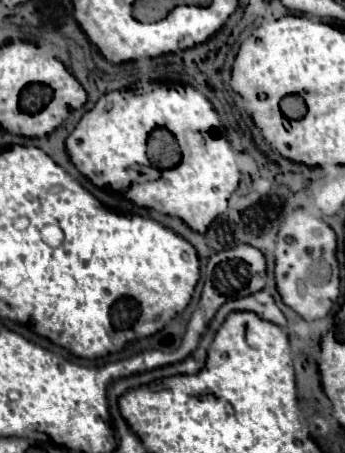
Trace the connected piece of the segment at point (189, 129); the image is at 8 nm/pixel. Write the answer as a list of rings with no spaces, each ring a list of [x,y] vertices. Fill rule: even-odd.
[[[189,85],[153,87],[153,91],[141,95],[133,91],[115,91],[101,97],[75,125],[65,141],[65,149],[71,163],[95,187],[113,189],[139,207],[179,217],[197,233],[207,231],[211,221],[227,209],[227,199],[239,187],[237,161],[223,135],[223,125],[217,119],[213,105]],[[157,127],[169,129],[181,147],[181,163],[167,171],[149,167],[147,141]],[[137,167],[143,167],[141,175]],[[149,171],[156,172],[159,179],[141,181]]]

